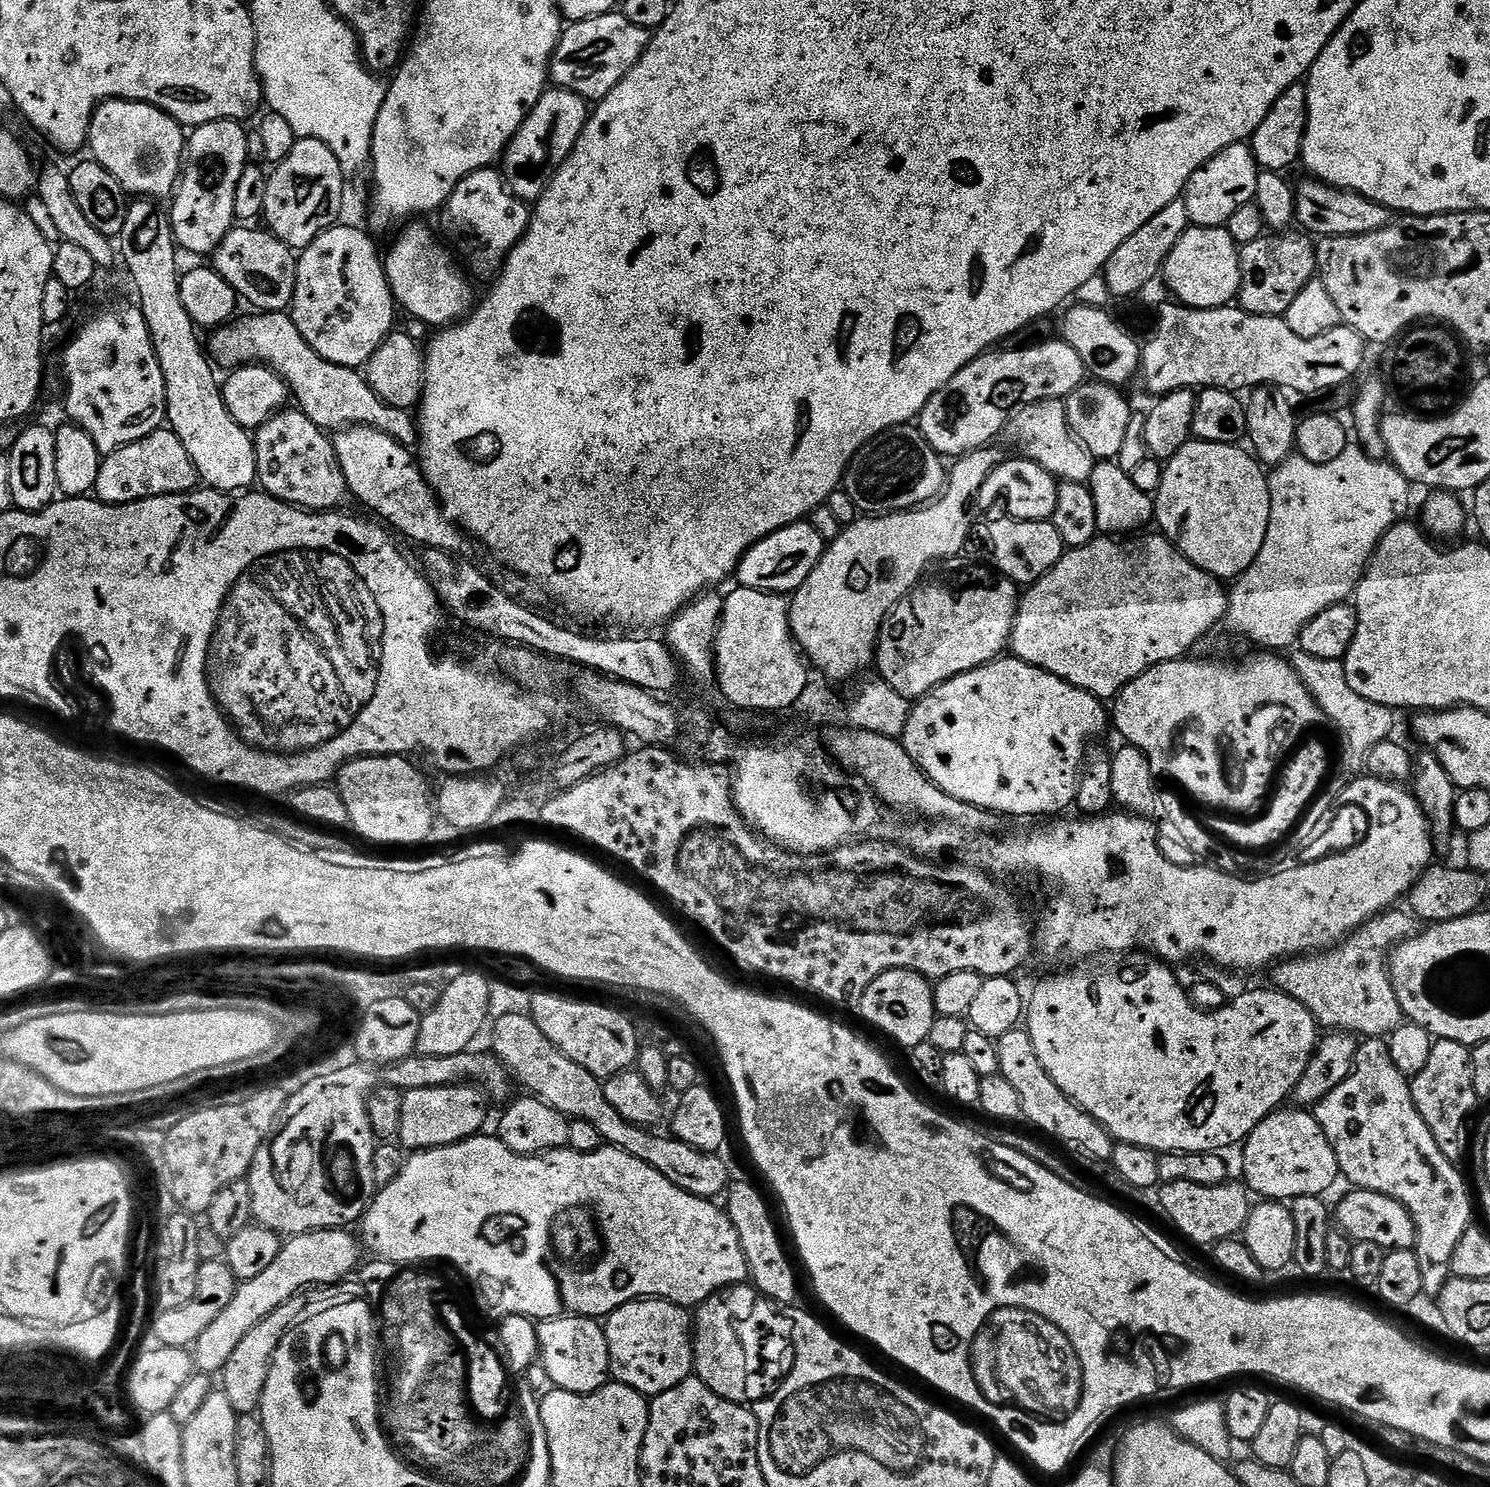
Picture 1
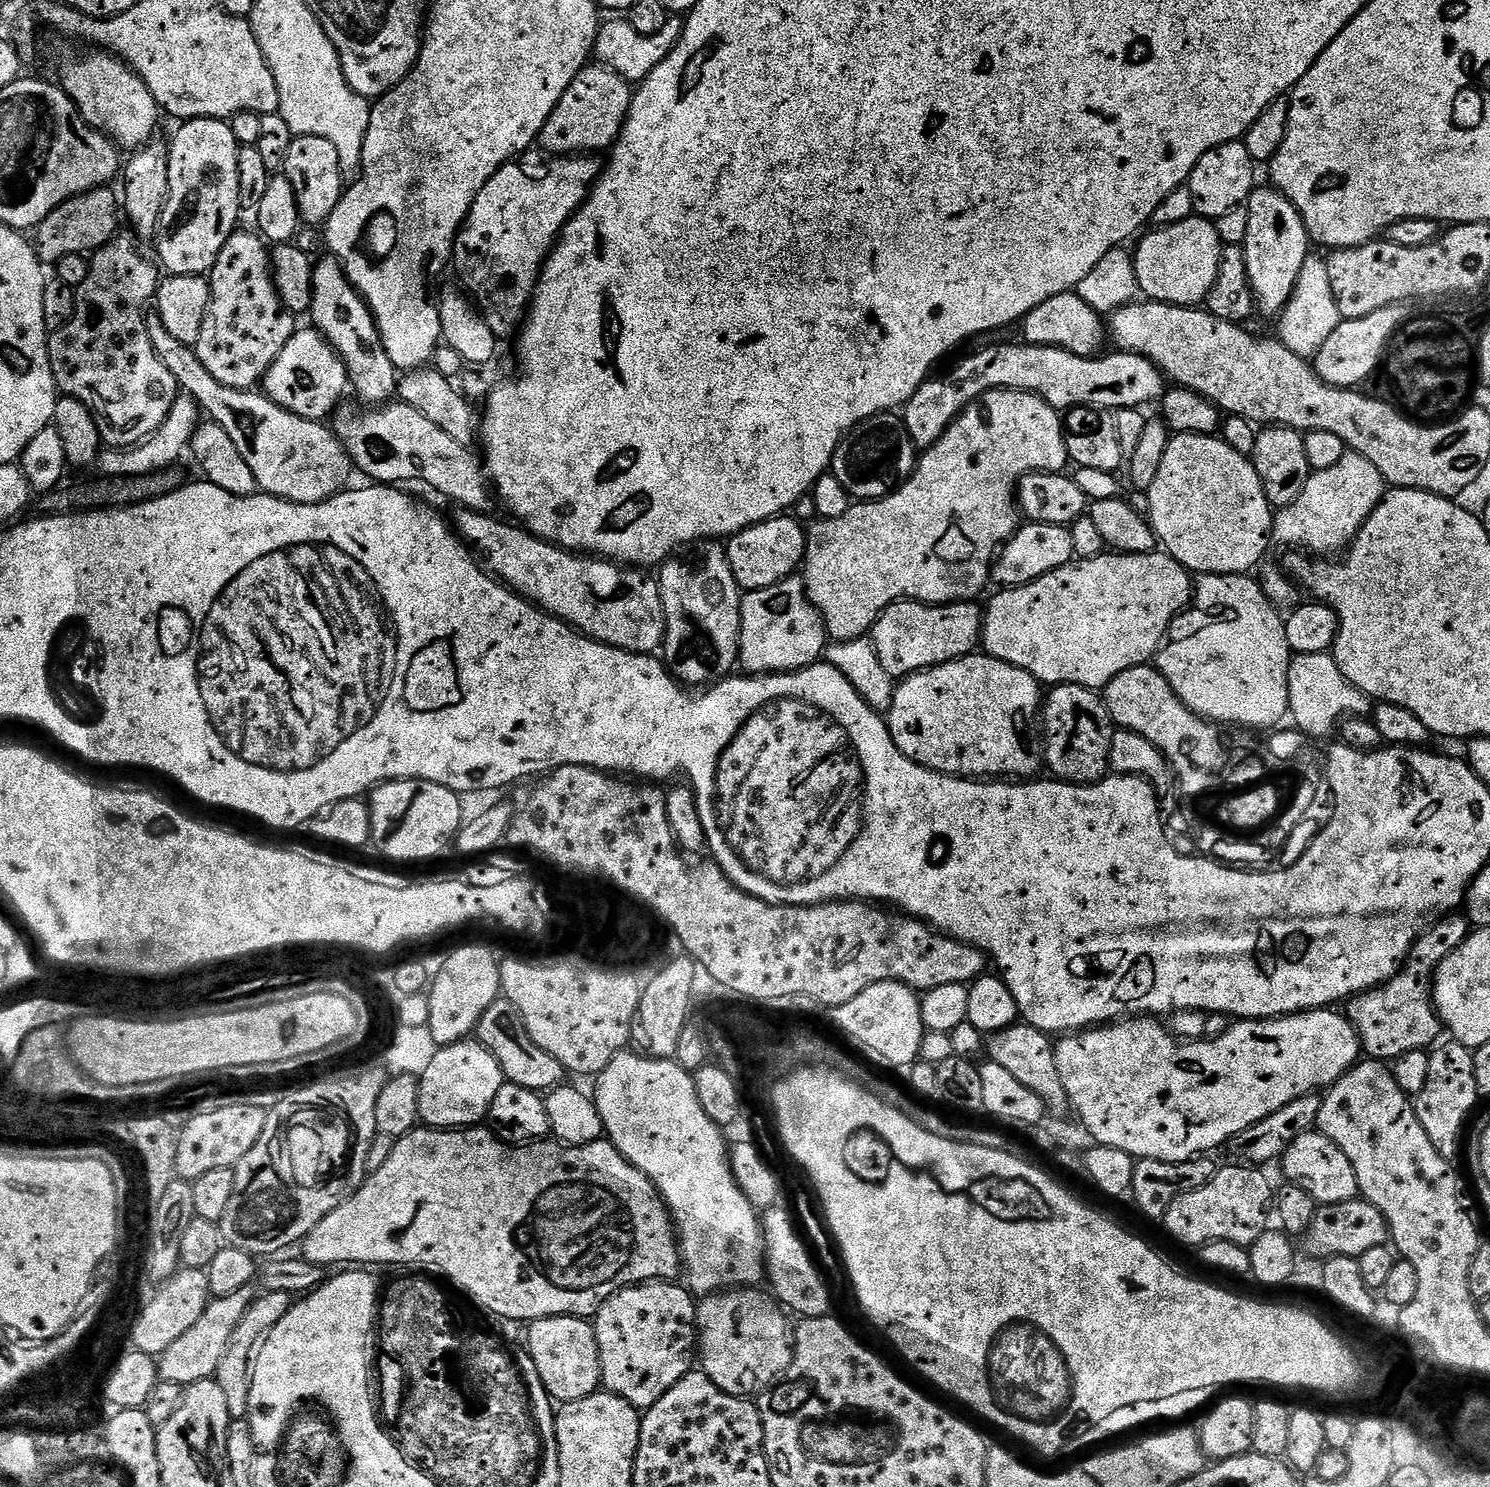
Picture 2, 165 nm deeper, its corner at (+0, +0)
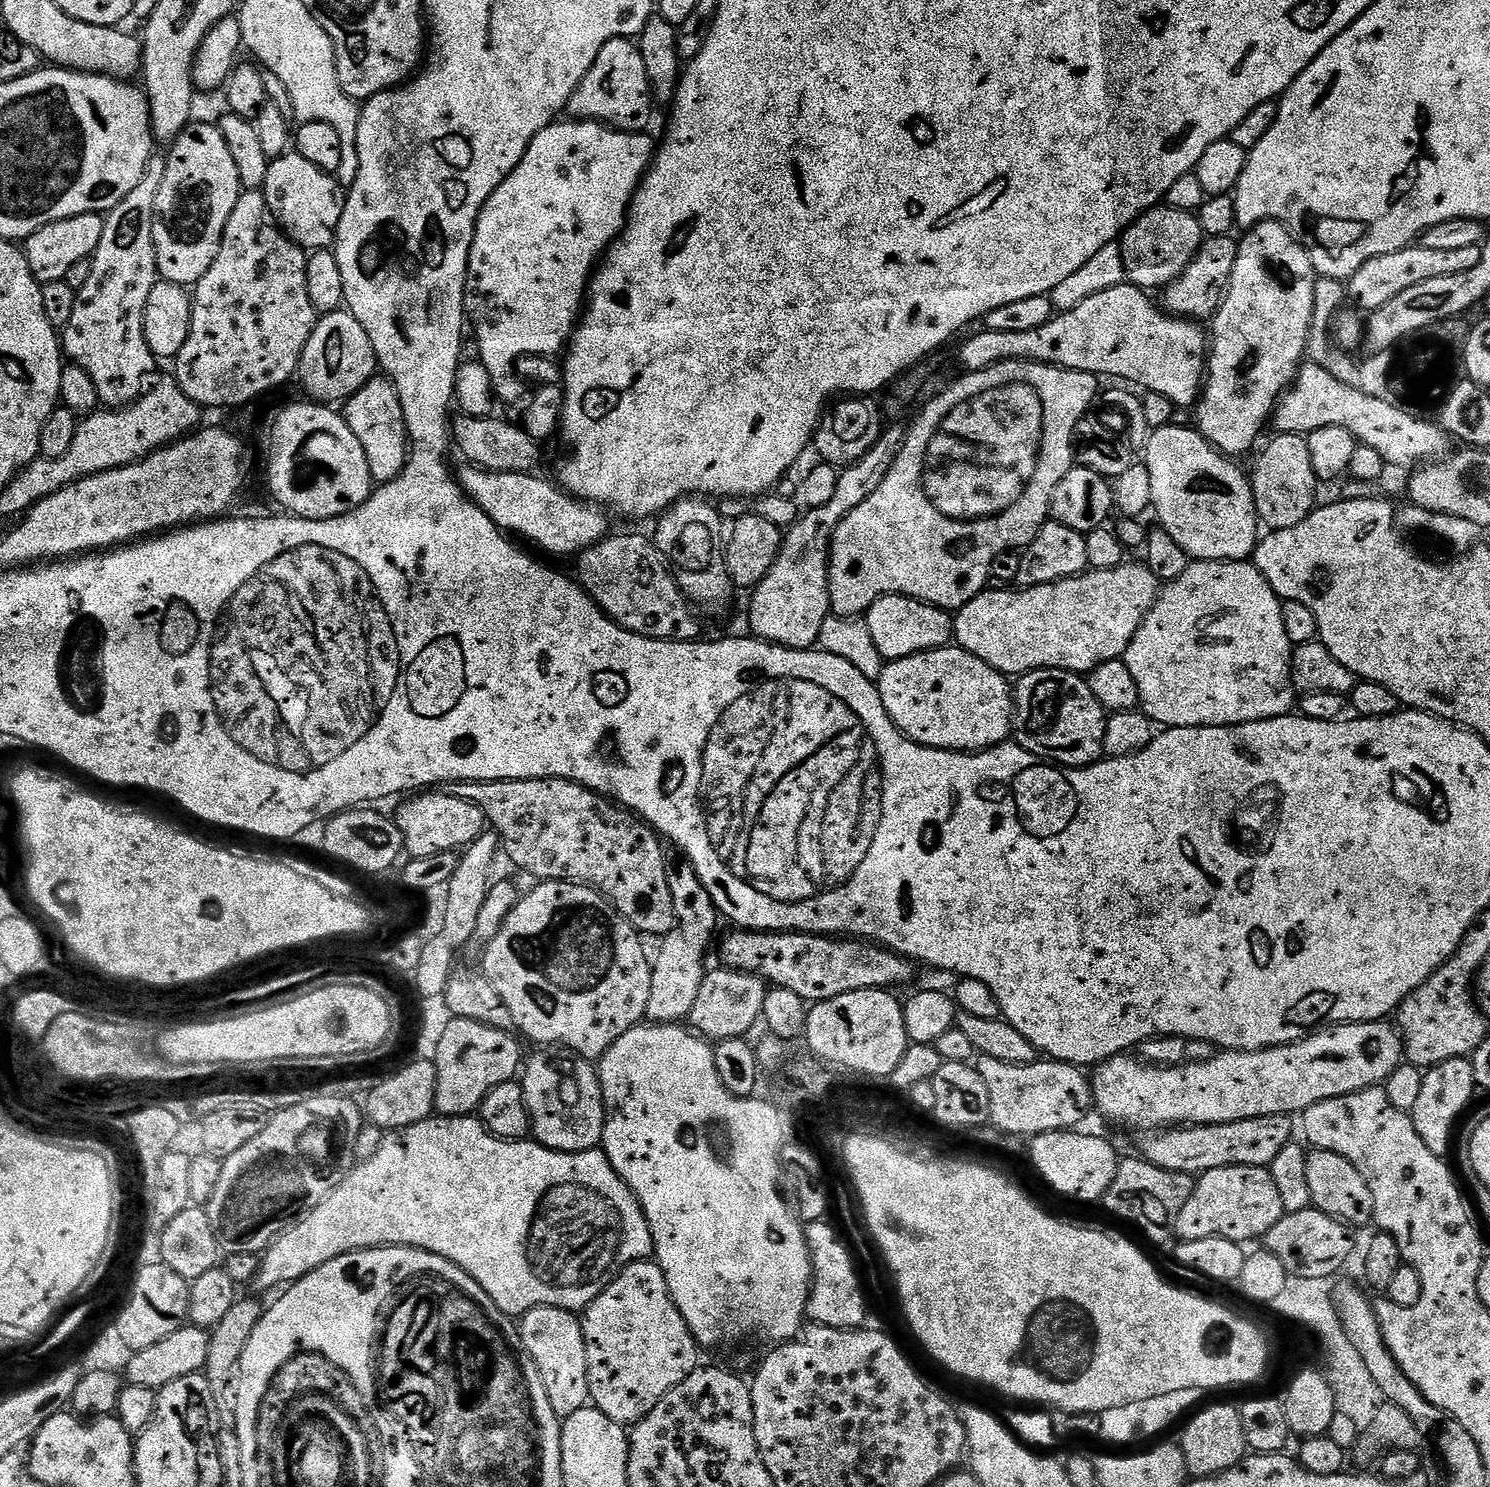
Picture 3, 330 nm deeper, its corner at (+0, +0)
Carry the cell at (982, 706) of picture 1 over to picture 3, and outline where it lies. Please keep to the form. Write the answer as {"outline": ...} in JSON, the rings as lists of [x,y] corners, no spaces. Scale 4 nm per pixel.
{"outline":[[[945,646],[901,660],[889,660],[882,670],[878,687],[888,716],[900,731],[909,740],[925,744],[927,748],[941,748],[947,752],[983,752],[985,748],[997,748],[1013,735],[1014,688],[1009,677],[982,662],[982,658],[974,658],[974,654],[965,648]]]}

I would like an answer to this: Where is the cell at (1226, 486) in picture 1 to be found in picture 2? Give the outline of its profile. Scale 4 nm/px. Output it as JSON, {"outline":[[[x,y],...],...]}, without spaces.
{"outline":[[[1181,432],[1173,435],[1166,446],[1166,458],[1158,469],[1158,478],[1147,488],[1147,519],[1163,551],[1187,568],[1189,573],[1241,574],[1251,573],[1252,567],[1268,552],[1272,540],[1274,509],[1262,490],[1262,481],[1251,459],[1232,444],[1219,440],[1219,435],[1199,436]]]}

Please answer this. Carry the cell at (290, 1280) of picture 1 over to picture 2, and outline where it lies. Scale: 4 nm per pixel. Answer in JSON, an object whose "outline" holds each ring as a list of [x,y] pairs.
{"outline":[[[251,1287],[237,1290],[235,1294],[217,1296],[209,1300],[202,1318],[181,1334],[158,1358],[158,1376],[160,1380],[178,1382],[185,1386],[194,1382],[202,1382],[215,1377],[218,1362],[222,1362],[222,1354],[226,1354],[226,1346],[230,1346],[230,1338],[234,1338],[234,1330],[238,1330],[238,1322],[242,1322],[242,1314],[254,1299]]]}

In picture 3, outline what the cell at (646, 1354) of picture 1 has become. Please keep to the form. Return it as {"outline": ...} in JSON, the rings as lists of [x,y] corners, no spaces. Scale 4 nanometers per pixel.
{"outline":[[[651,1259],[639,1260],[620,1271],[616,1280],[610,1282],[610,1286],[606,1286],[606,1290],[602,1290],[602,1294],[598,1294],[598,1298],[583,1309],[582,1323],[591,1403],[602,1410],[606,1418],[619,1424],[635,1426],[645,1420],[667,1392],[674,1390],[674,1386],[681,1384],[694,1369],[701,1367],[702,1349],[696,1343],[694,1334],[690,1334],[686,1318],[682,1318],[678,1306],[674,1306],[674,1298],[670,1298],[660,1265]]]}

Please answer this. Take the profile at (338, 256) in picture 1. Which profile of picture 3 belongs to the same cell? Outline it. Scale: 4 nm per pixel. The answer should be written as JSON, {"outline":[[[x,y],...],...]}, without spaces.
{"outline":[[[387,378],[367,380],[353,396],[343,401],[342,415],[346,426],[350,426],[350,434],[354,434],[362,450],[366,450],[366,466],[370,466],[373,481],[381,485],[398,478],[408,462],[410,441],[402,402],[392,381]]]}

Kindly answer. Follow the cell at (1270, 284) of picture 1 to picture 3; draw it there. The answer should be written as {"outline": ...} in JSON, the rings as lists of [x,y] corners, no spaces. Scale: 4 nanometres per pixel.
{"outline":[[[1210,236],[1200,245],[1198,254],[1173,284],[1163,289],[1163,311],[1193,322],[1208,322],[1220,310],[1228,283],[1234,274],[1237,241],[1232,236]]]}

